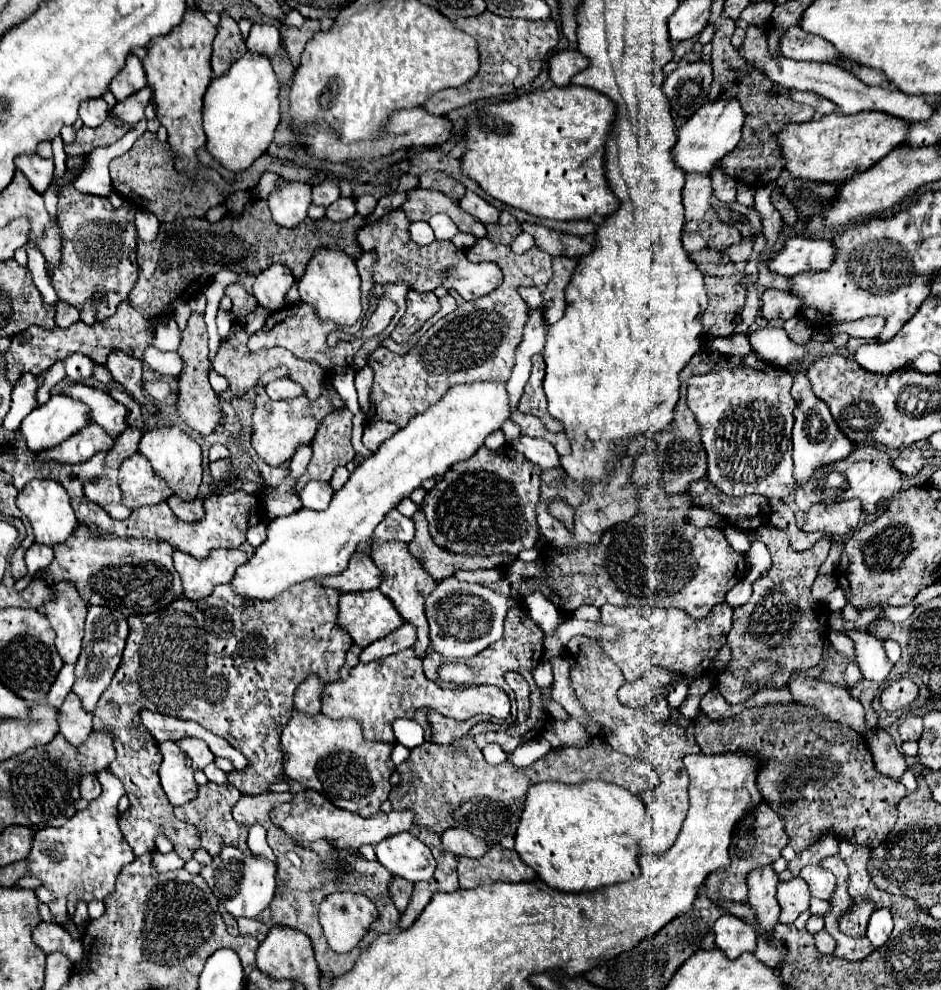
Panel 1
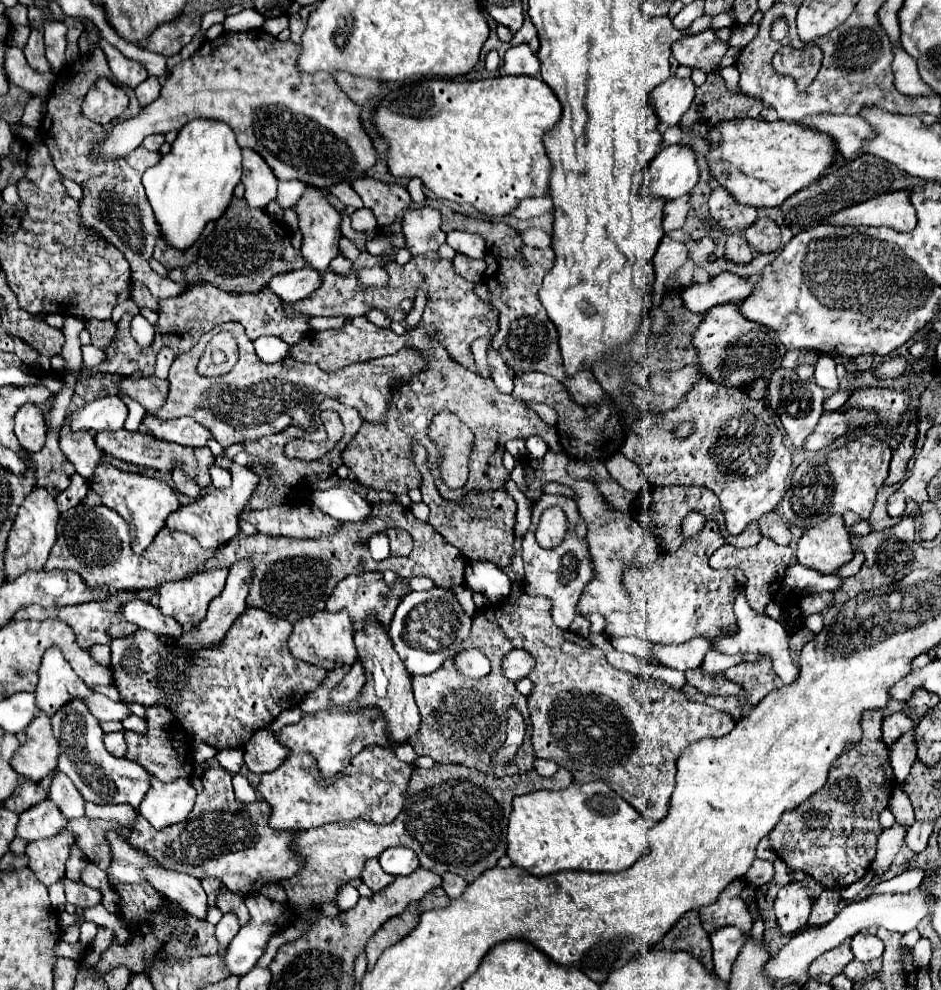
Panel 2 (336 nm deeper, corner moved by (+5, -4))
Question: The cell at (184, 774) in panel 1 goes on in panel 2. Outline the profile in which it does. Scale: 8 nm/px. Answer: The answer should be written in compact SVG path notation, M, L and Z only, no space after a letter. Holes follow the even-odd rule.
M150 775L150 789L138 807L138 813L146 817L154 829L164 829L184 821L194 807L194 799L196 789L190 779L162 783L156 775Z

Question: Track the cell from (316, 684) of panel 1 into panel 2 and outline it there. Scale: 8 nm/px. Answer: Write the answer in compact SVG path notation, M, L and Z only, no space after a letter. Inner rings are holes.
M258 729L244 747L244 761L252 773L270 773L288 757L286 745L278 741L278 733Z

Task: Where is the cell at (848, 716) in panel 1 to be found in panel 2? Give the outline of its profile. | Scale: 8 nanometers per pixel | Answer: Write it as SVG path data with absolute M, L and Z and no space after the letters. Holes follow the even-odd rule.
M896 823L880 835L880 839L878 839L878 853L876 853L876 859L872 863L872 869L878 875L884 873L890 867L890 863L896 857L896 853L904 845L904 837L906 837L906 827L904 825L896 825Z

